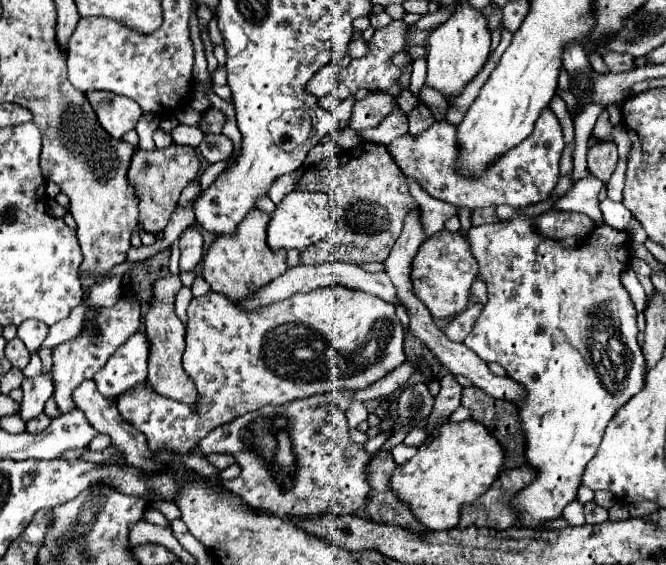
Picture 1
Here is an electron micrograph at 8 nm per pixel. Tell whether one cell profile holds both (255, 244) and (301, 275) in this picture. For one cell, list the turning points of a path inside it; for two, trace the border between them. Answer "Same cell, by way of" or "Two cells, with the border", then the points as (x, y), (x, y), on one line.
Two cells, with the border (237, 301), (247, 300), (250, 296), (264, 288), (264, 286), (267, 286), (272, 280), (284, 274), (289, 267)

